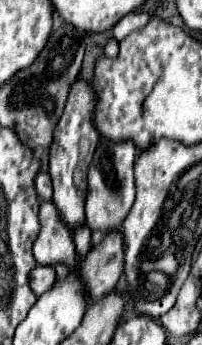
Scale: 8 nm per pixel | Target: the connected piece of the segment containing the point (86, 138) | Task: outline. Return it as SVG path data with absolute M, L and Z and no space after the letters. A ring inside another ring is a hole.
M77 80L77 84L73 84L73 92L69 92L69 104L65 106L65 116L61 116L61 124L57 124L57 132L49 154L49 174L53 180L53 204L61 220L71 230L85 224L87 170L99 142L99 134L93 128L91 116L93 116L93 92L89 92L89 84L85 80Z

